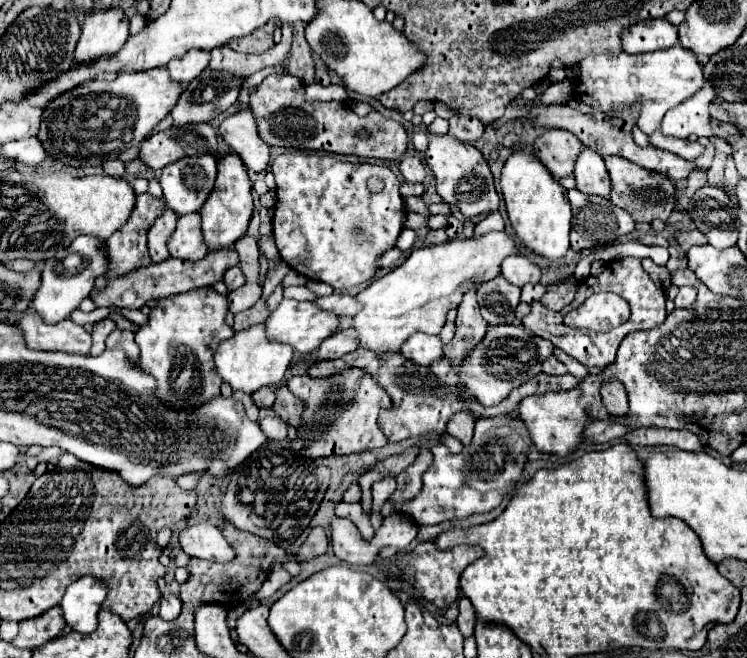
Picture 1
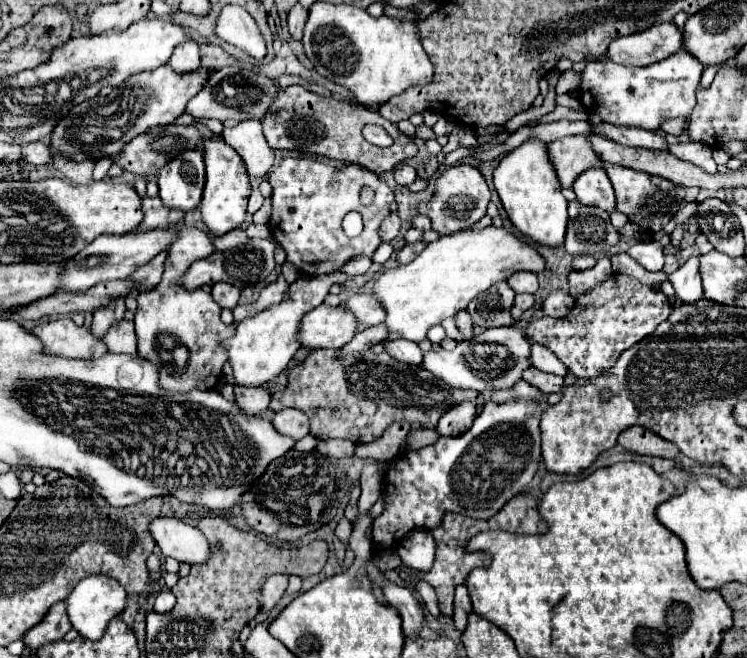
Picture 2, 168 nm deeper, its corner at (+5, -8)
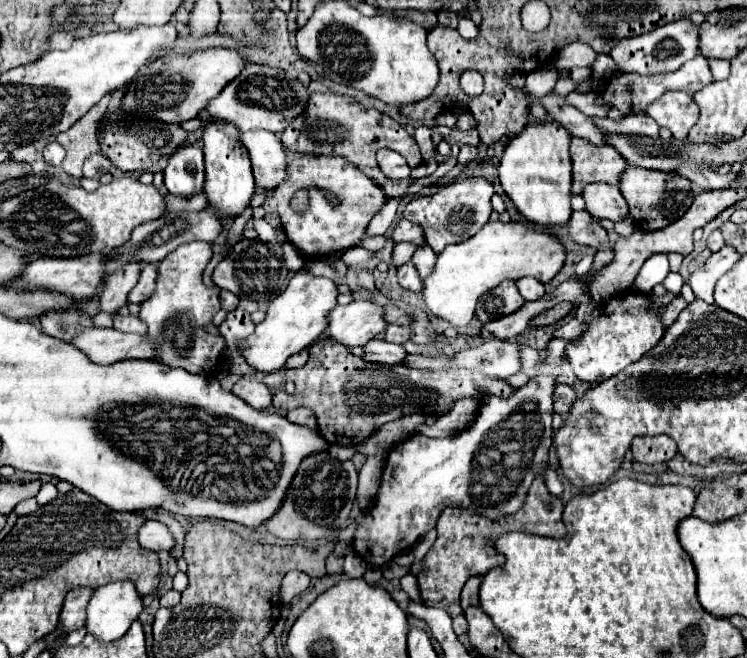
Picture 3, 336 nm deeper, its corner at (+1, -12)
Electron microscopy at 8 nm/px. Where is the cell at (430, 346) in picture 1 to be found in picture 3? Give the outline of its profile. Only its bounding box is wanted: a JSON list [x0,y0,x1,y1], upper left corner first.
[365,340,407,364]

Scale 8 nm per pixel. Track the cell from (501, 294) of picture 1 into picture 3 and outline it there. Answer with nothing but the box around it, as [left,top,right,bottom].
[475,280,525,324]

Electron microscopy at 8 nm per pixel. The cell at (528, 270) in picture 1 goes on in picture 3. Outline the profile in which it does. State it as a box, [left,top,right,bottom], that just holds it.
[517,278,545,300]

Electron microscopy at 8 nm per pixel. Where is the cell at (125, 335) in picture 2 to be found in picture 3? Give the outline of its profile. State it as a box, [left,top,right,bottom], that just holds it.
[113,316,147,336]

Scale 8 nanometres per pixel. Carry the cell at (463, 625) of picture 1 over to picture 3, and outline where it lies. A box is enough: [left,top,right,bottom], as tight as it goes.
[461,576,481,610]

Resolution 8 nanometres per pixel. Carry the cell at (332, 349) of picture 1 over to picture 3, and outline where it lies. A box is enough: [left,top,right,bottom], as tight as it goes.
[383,326,411,344]

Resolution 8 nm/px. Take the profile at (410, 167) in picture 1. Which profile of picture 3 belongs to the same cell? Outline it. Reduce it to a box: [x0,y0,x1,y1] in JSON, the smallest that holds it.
[377,148,411,180]

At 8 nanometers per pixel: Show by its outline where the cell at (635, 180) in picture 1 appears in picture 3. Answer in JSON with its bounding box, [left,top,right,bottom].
[619,166,693,232]

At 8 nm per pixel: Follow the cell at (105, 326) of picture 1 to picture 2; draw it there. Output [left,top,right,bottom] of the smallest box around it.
[91,300,125,338]

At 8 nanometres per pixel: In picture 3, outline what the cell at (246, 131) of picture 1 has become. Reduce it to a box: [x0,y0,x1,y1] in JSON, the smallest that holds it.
[239,130,287,188]

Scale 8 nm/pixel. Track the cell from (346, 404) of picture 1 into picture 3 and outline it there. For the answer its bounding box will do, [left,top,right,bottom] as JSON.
[329,446,357,460]

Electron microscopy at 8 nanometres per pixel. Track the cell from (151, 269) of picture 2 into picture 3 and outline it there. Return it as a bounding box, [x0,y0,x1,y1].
[129,264,157,304]

